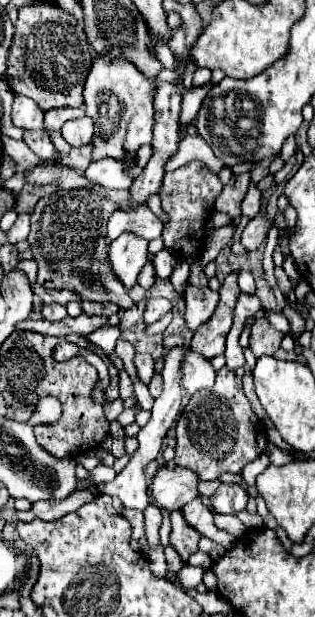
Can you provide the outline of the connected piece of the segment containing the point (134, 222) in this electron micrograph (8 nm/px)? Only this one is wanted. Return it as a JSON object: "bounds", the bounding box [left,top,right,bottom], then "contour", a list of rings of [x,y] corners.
{"bounds":[107,205,164,241],"contour":[[[147,205],[135,210],[116,210],[107,223],[107,234],[114,240],[129,231],[150,241],[162,235],[164,225]]]}

